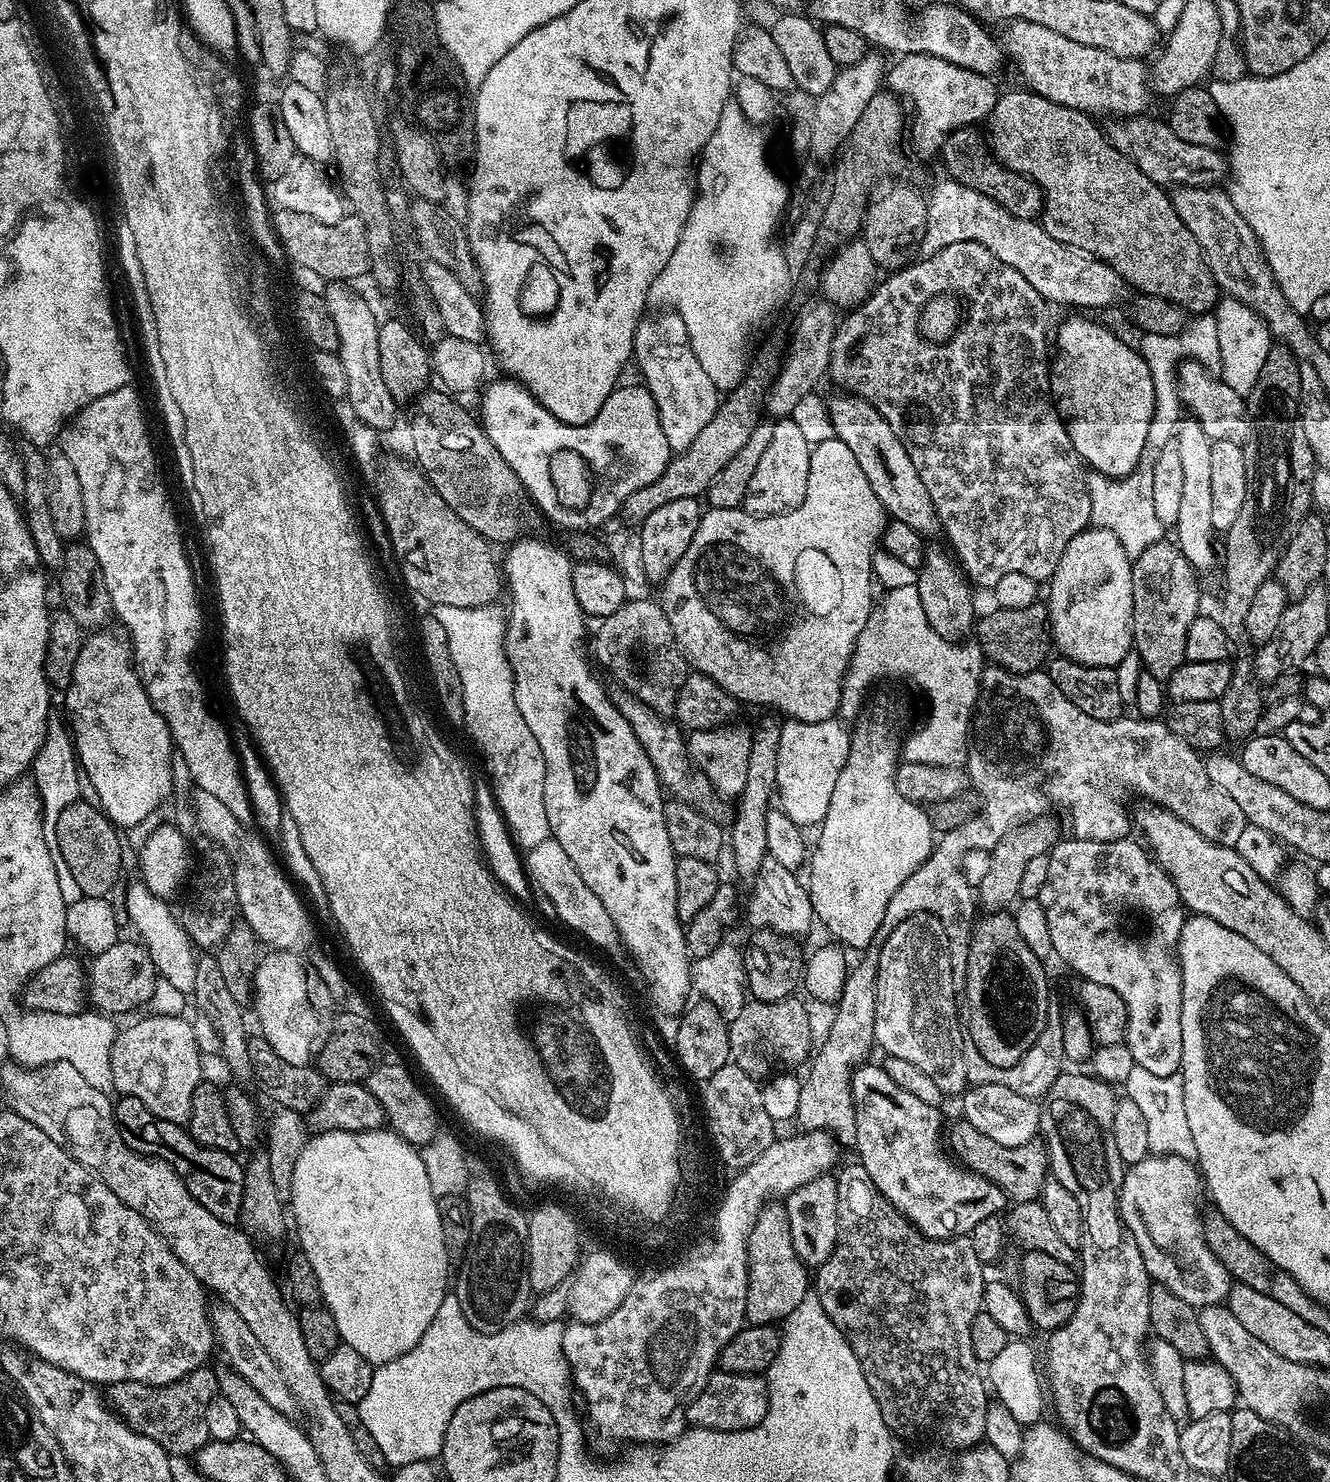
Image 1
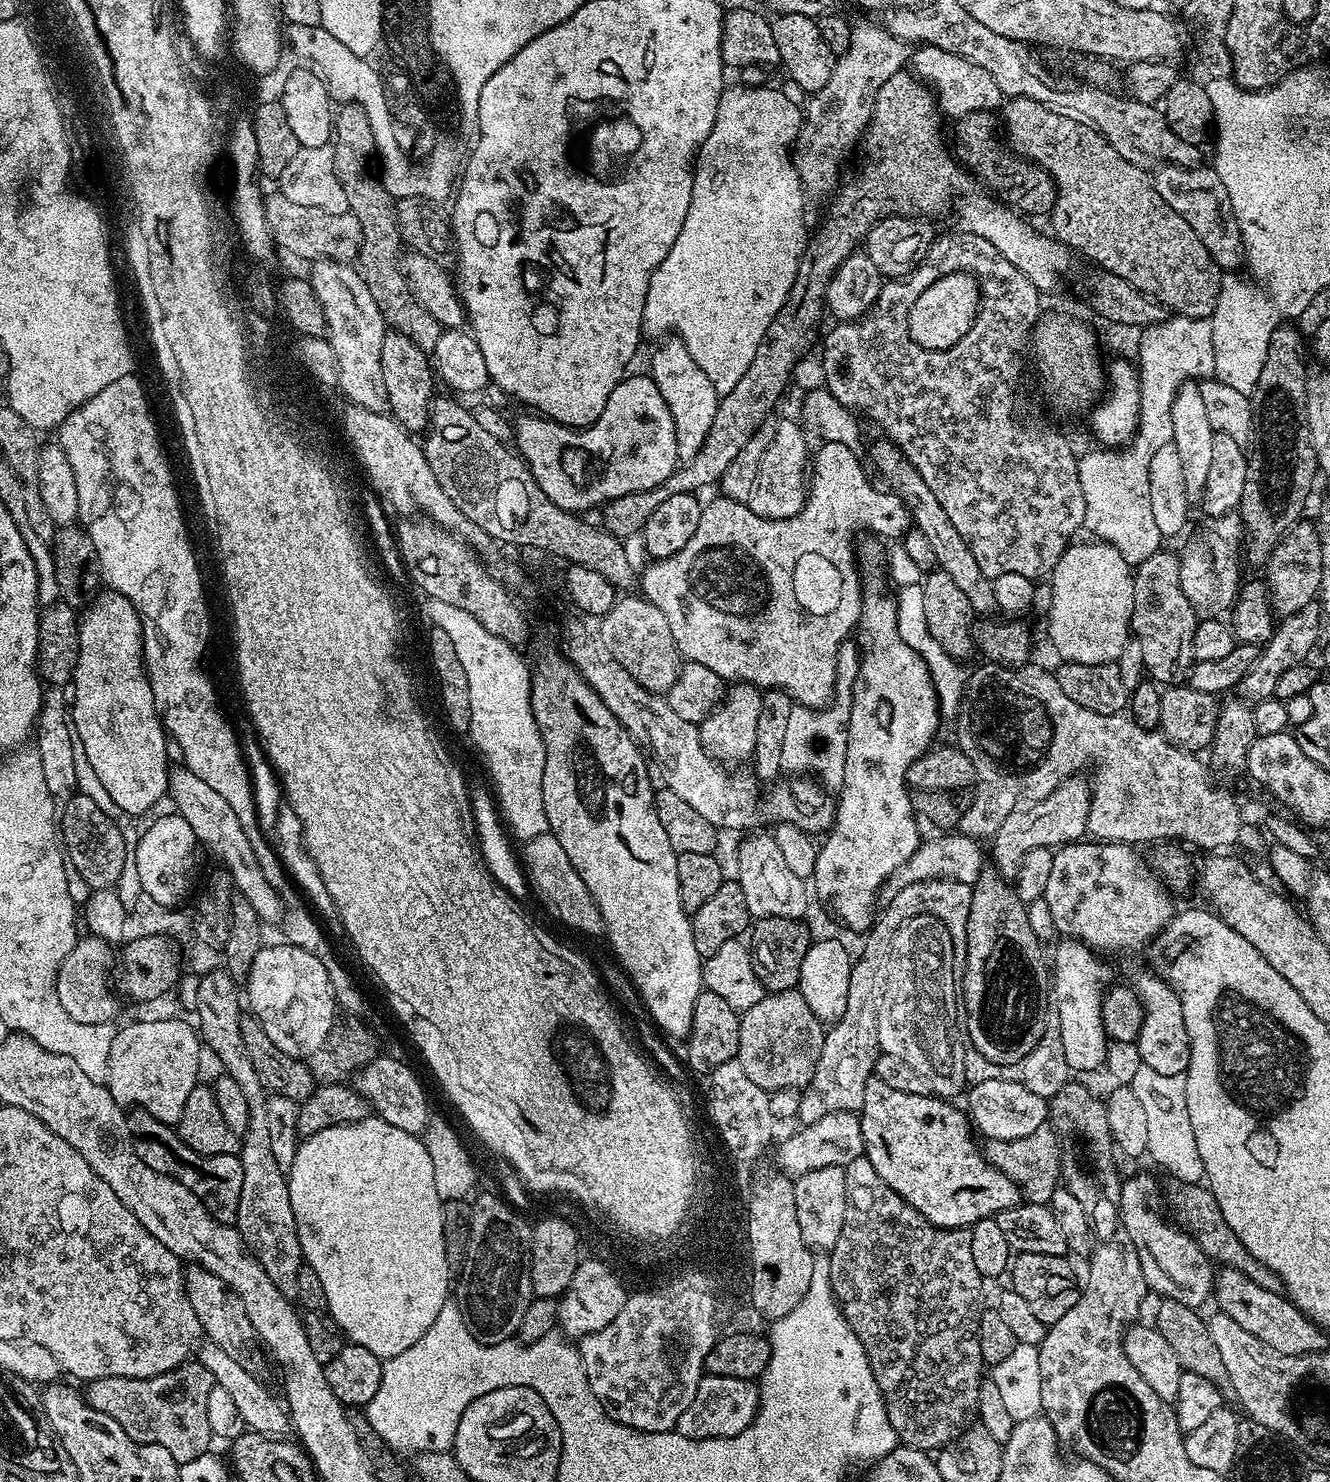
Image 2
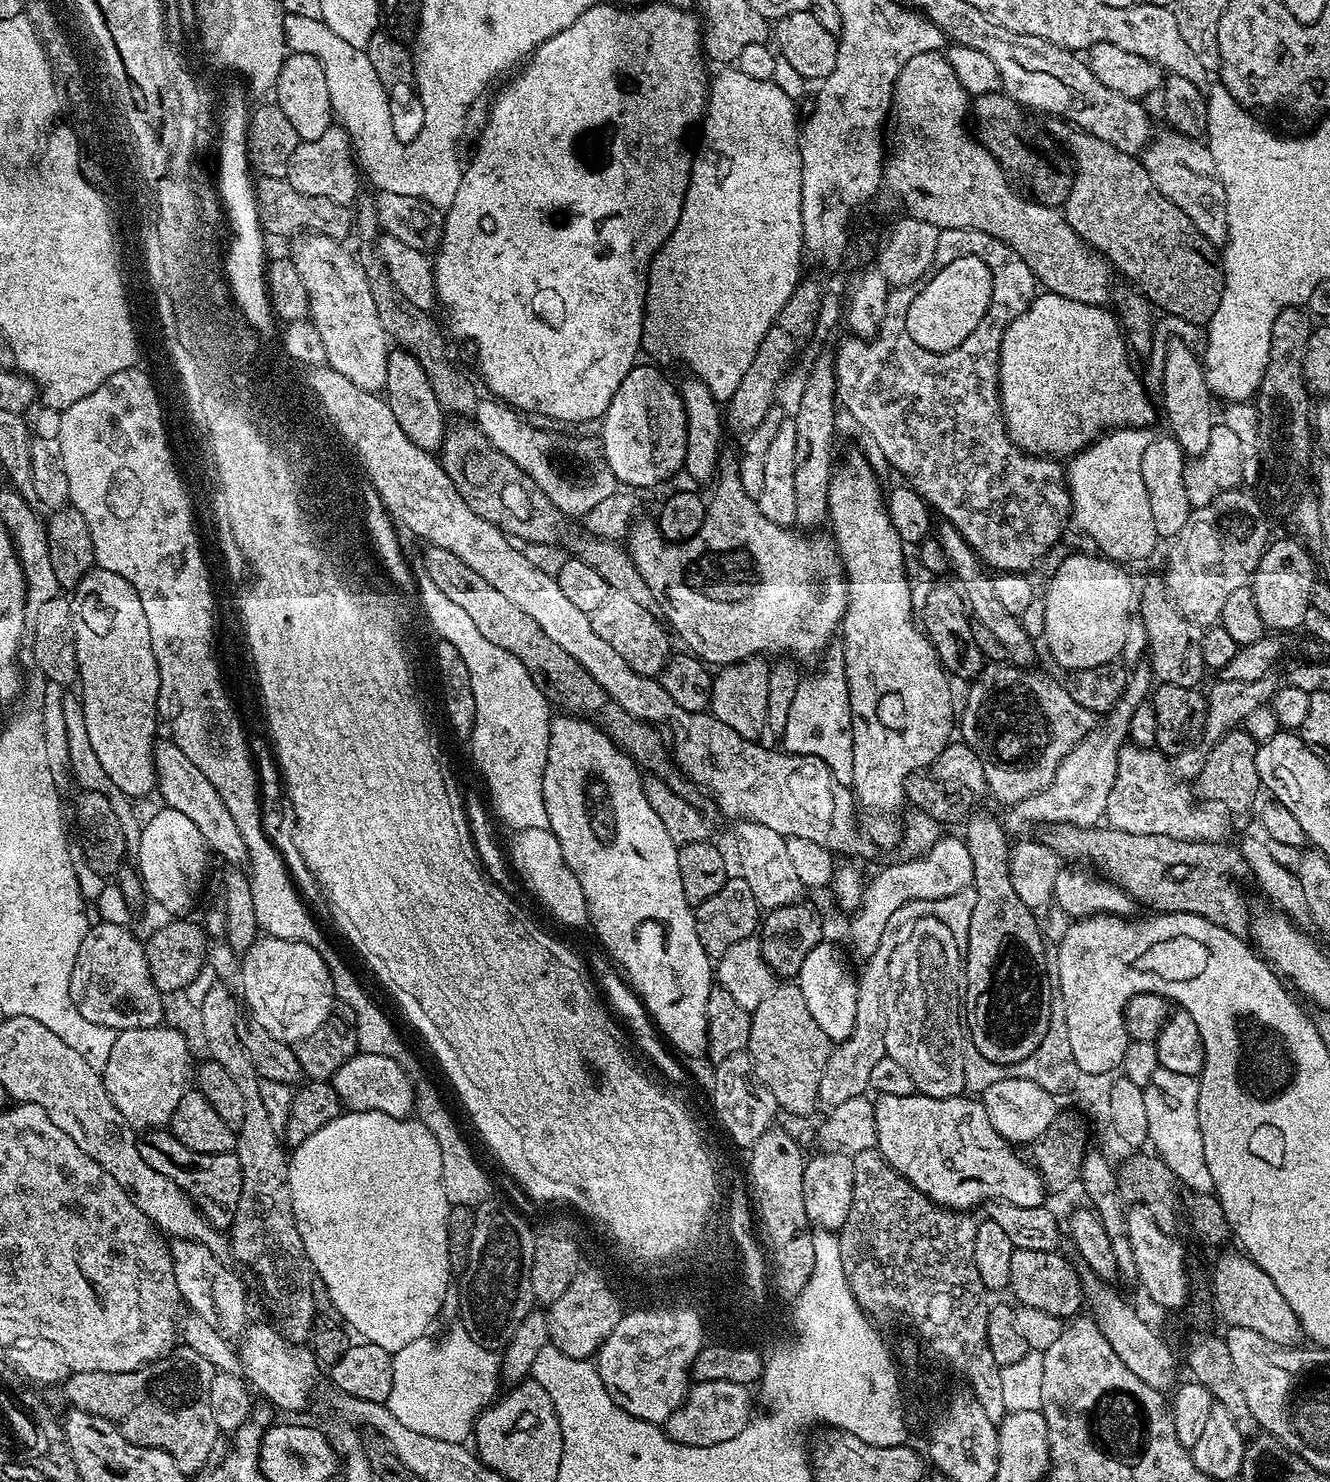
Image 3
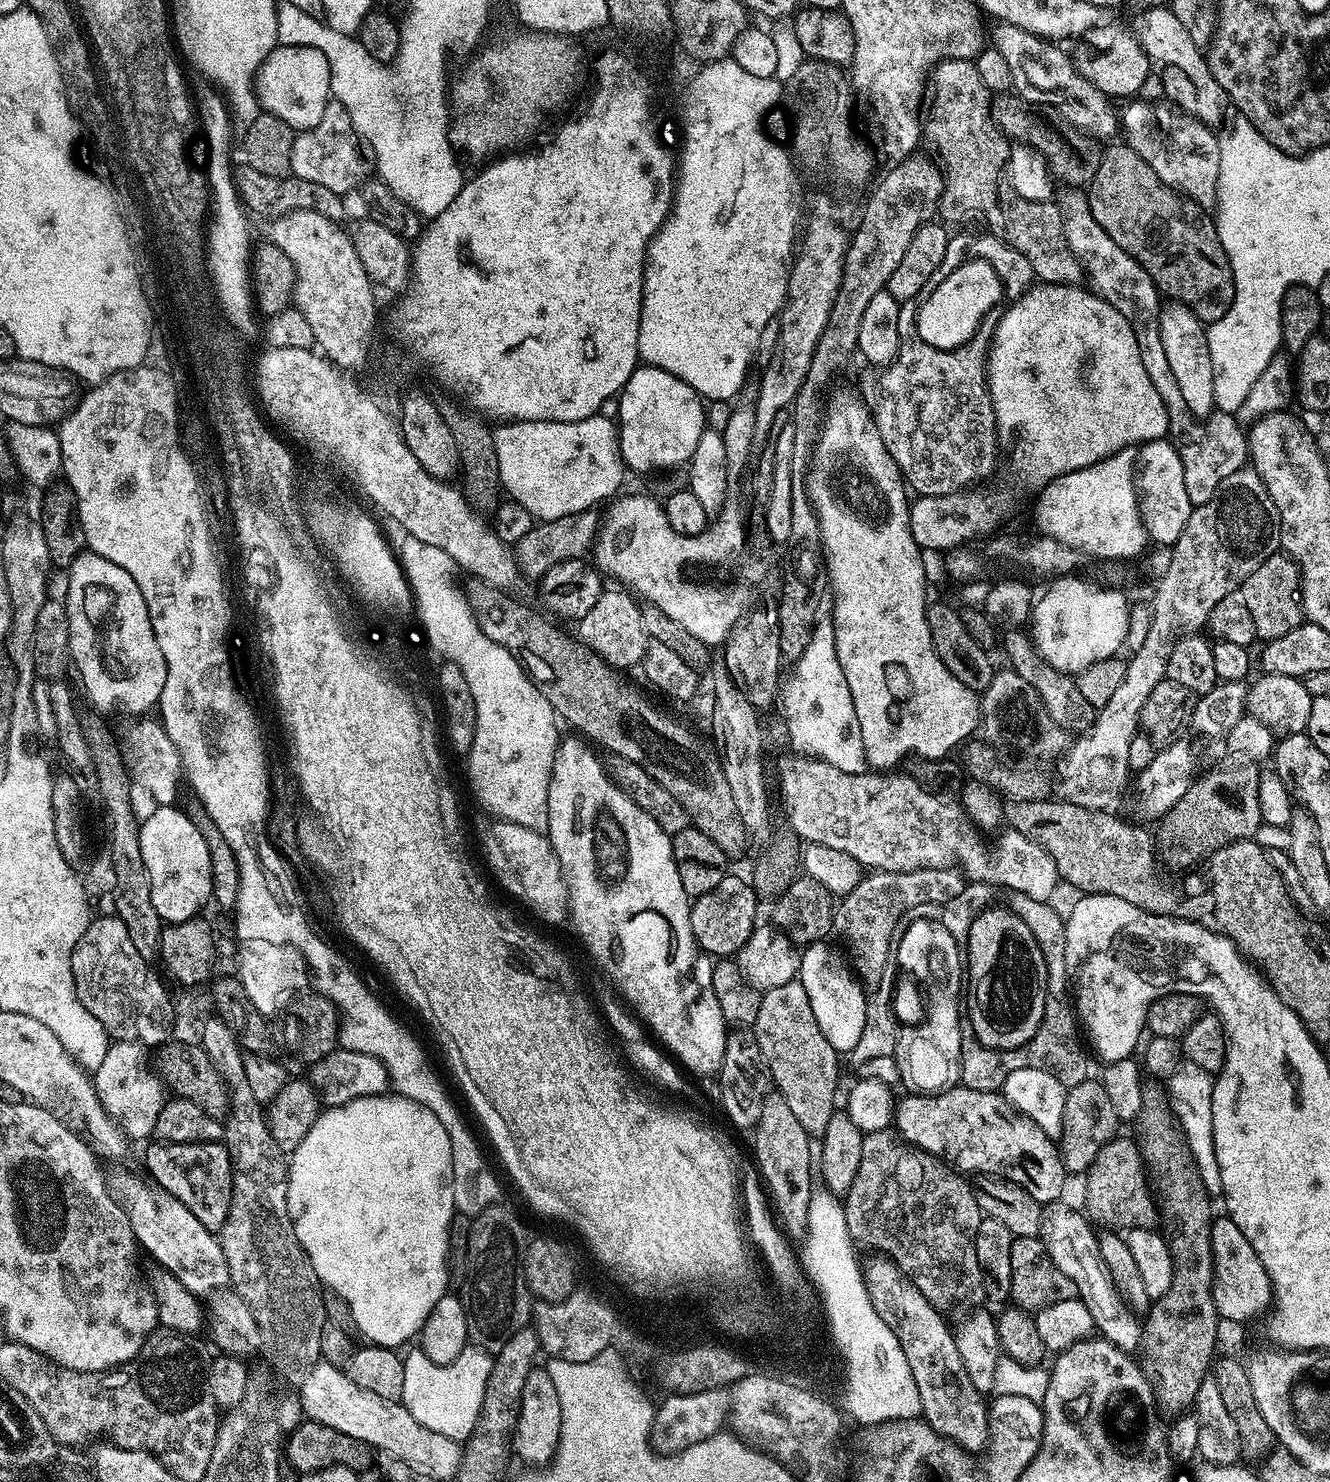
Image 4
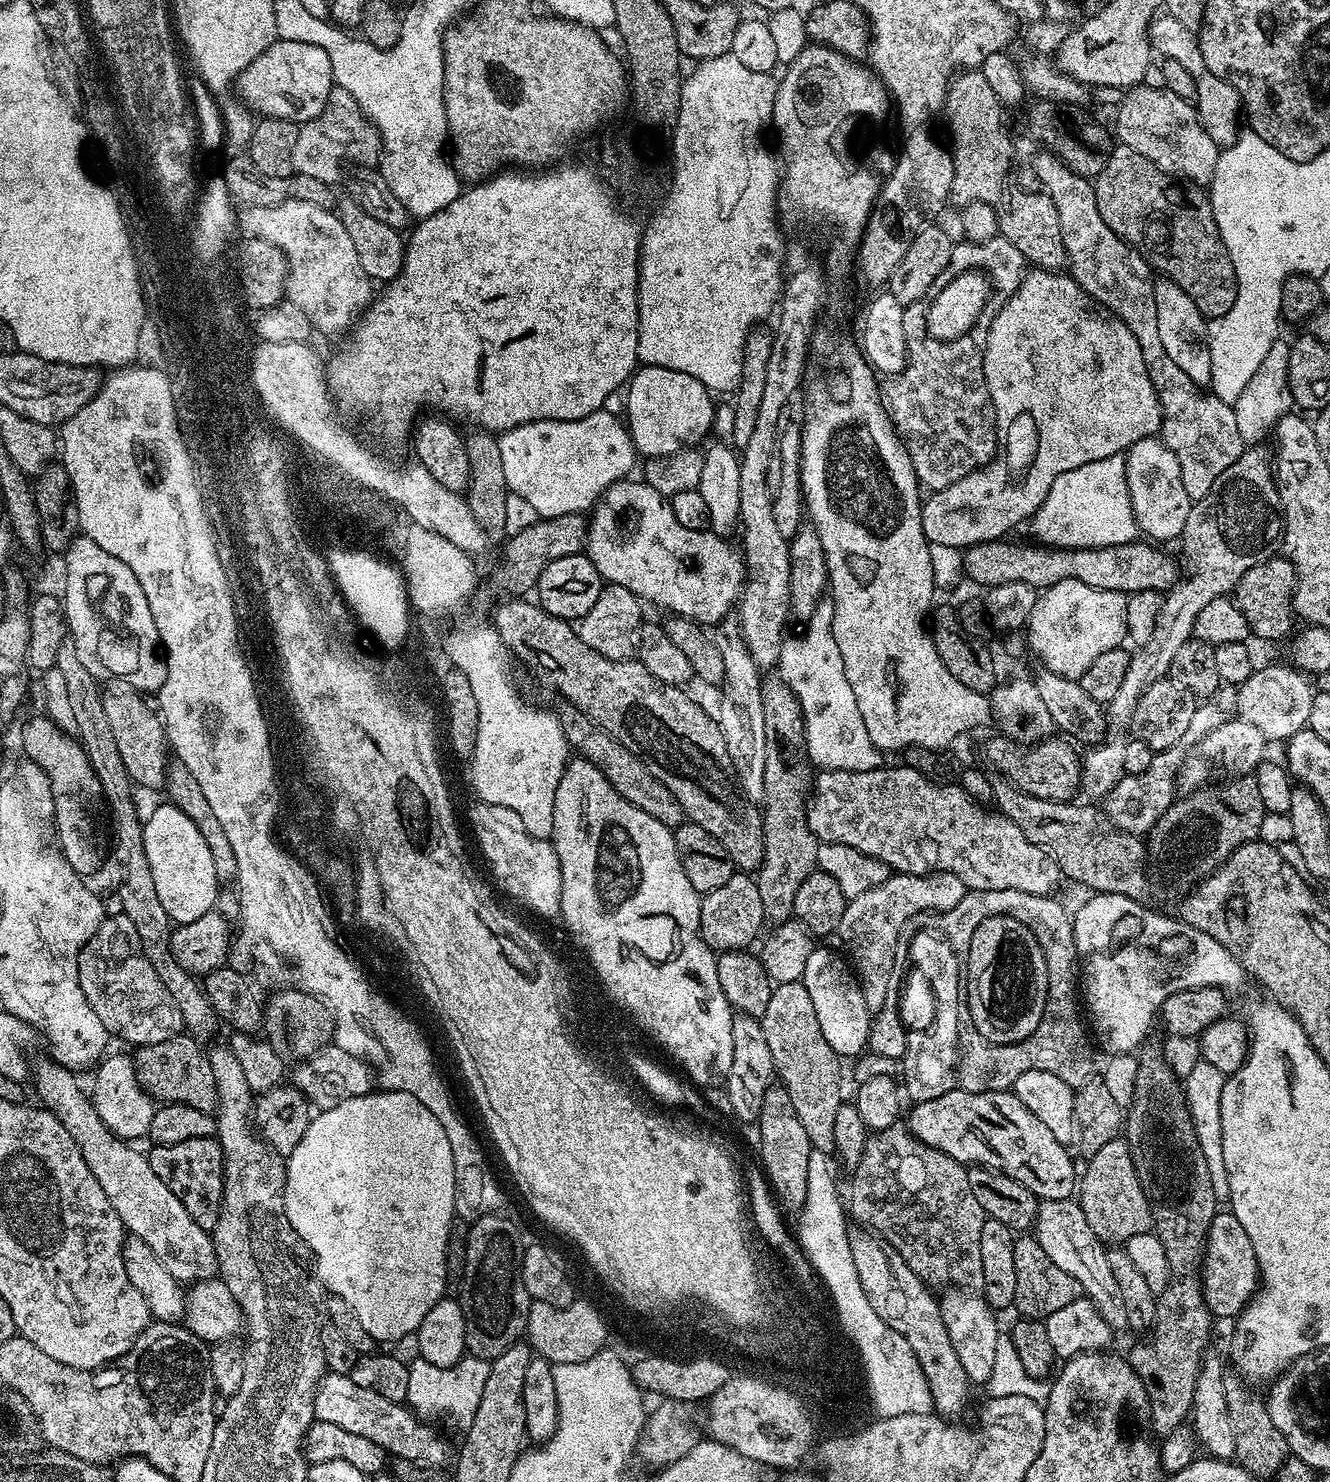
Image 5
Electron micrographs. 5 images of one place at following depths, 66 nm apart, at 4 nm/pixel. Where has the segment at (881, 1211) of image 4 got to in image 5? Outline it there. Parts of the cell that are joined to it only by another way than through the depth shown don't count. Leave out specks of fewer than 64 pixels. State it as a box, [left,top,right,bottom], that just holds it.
[846,1126,986,1290]

